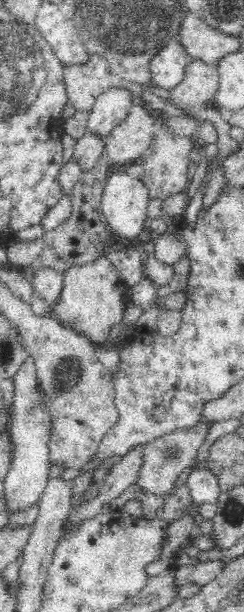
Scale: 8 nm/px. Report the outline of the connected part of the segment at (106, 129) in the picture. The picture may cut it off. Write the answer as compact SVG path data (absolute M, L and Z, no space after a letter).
M110 87L97 97L87 118L86 131L104 139L123 121L130 106L136 102L130 91Z

